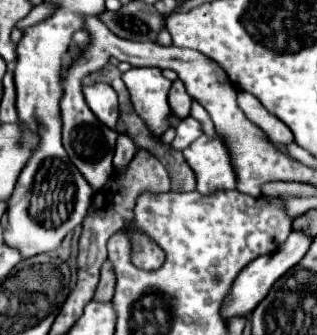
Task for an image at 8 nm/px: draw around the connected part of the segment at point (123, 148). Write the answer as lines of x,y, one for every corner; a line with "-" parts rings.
119,133
117,147
115,147
115,157
113,157
113,165
115,165
117,173
121,173
121,169
133,159
135,151
137,151
137,147
133,145
133,139
127,133

